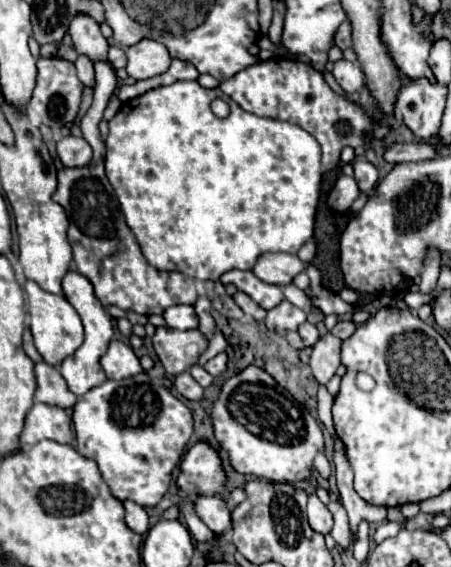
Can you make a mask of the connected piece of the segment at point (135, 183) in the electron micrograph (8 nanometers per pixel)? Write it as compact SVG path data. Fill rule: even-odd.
M180 81L180 83L172 83L168 87L156 87L136 99L122 103L120 111L110 119L108 127L110 127L110 133L106 139L106 175L118 195L126 225L134 233L144 259L152 267L156 267L160 271L180 271L198 281L206 281L206 279L216 281L222 273L226 273L230 269L252 269L256 259L262 253L268 253L268 251L298 253L298 249L308 239L312 239L314 213L316 213L316 205L318 205L320 197L322 167L320 167L320 145L302 127L288 123L288 121L252 115L252 113L244 111L228 95L224 95L220 89L204 89L198 85L198 81ZM216 97L224 99L230 105L230 115L226 119L218 119L210 109L210 101Z

